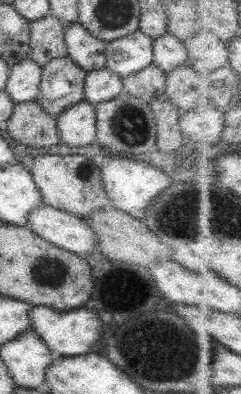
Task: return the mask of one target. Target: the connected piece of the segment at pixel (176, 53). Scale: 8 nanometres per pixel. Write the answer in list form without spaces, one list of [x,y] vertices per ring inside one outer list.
[[[168,32],[153,39],[151,64],[163,70],[164,73],[186,63],[187,52],[182,42]]]

